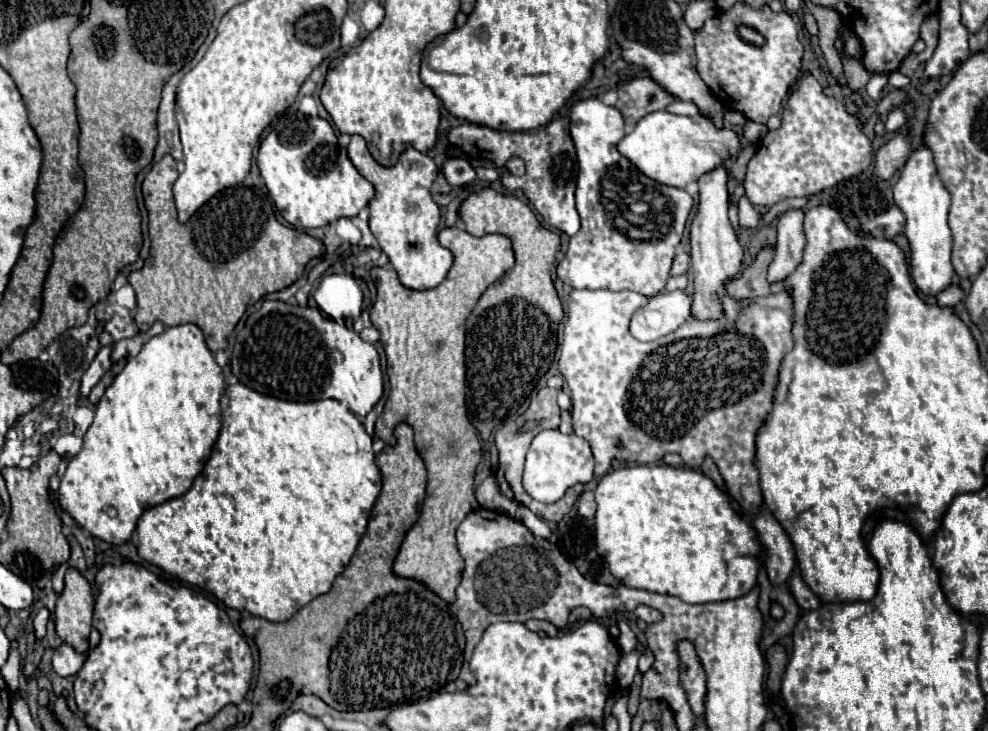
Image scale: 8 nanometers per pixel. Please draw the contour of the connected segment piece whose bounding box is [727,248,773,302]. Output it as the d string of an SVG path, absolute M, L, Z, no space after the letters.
M763 248L755 262L743 270L741 276L733 278L727 284L727 294L733 300L747 300L747 298L757 298L757 296L771 296L771 288L767 282L767 266L773 260L771 248Z

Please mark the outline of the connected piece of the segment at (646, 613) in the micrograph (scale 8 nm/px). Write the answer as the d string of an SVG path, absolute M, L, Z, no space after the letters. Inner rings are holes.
M637 606L635 608L635 616L639 620L643 620L645 624L653 624L653 622L659 622L663 618L663 614L651 606Z

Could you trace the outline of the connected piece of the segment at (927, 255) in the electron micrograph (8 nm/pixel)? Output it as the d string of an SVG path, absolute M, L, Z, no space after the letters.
M919 148L909 156L905 168L901 170L899 182L893 188L893 196L895 204L907 218L905 236L911 248L911 278L923 294L937 296L939 292L949 288L955 278L951 266L951 230L947 224L951 200L949 192L945 192L945 186L941 184L941 178L937 176L933 154L927 148Z

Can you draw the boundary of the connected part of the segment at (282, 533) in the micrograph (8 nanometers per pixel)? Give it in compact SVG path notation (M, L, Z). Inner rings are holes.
M243 384L227 386L221 398L221 412L223 412L223 426L219 438L213 446L209 460L205 462L201 474L195 478L193 486L173 500L167 500L159 506L153 506L143 512L137 522L137 538L139 538L139 556L167 574L177 576L183 582L195 584L211 594L215 594L225 606L235 610L249 610L253 616L271 620L271 622L285 622L289 620L299 608L309 604L313 598L331 590L331 584L337 574L349 564L361 536L367 530L371 508L381 492L381 472L375 464L375 454L371 450L371 436L365 432L363 424L355 418L351 410L347 410L337 400L313 400L313 402L289 402L273 396L263 396Z

